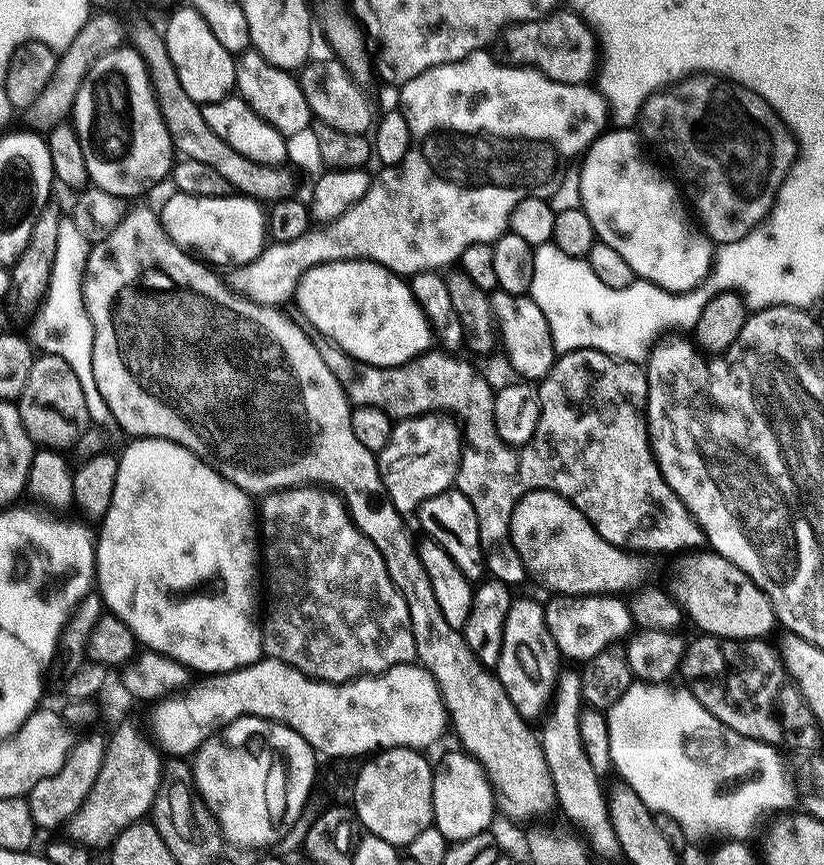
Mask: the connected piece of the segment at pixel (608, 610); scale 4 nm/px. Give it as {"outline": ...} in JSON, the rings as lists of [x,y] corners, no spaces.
{"outline":[[[556,594],[551,599],[552,601],[544,604],[544,617],[548,632],[556,643],[556,651],[561,657],[569,656],[572,660],[587,662],[602,650],[613,647],[620,642],[620,639],[623,641],[633,631],[632,615],[628,613],[627,603],[619,595],[561,596]]]}

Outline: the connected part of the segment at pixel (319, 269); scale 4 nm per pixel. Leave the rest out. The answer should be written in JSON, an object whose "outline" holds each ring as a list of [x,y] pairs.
{"outline":[[[343,260],[319,264],[306,270],[296,287],[294,304],[302,310],[302,314],[306,314],[314,327],[326,334],[328,340],[333,340],[348,356],[367,364],[383,368],[405,364],[429,351],[434,344],[432,327],[428,325],[424,311],[418,306],[409,281],[372,260]]]}

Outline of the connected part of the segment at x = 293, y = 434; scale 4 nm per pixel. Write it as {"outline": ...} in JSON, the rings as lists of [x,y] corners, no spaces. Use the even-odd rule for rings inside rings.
{"outline":[[[145,206],[129,207],[124,213],[122,222],[114,230],[103,233],[97,240],[100,241],[97,244],[95,241],[88,250],[88,261],[84,271],[84,305],[90,314],[90,322],[94,330],[94,378],[98,382],[98,391],[102,394],[102,398],[106,398],[106,406],[110,406],[110,410],[114,414],[117,429],[121,433],[129,432],[129,437],[132,438],[171,440],[175,444],[181,444],[183,448],[190,449],[201,460],[208,461],[230,483],[236,484],[244,492],[256,498],[299,484],[304,486],[325,484],[335,489],[347,504],[348,513],[351,514],[352,521],[356,523],[358,530],[362,530],[362,534],[366,534],[366,538],[370,538],[370,542],[374,542],[374,546],[378,546],[394,586],[402,594],[402,598],[406,598],[406,606],[410,610],[410,626],[414,634],[416,660],[435,678],[436,684],[440,688],[444,706],[450,717],[451,731],[453,733],[456,731],[456,736],[460,739],[459,747],[476,760],[482,754],[486,758],[486,754],[488,754],[486,750],[492,750],[492,758],[494,758],[494,750],[498,752],[498,744],[500,744],[500,732],[502,734],[504,732],[506,734],[524,732],[522,726],[527,726],[529,721],[525,720],[522,714],[518,714],[518,710],[514,710],[514,702],[510,702],[495,671],[485,668],[480,663],[480,659],[472,653],[470,646],[464,640],[463,631],[450,626],[450,622],[446,622],[446,617],[442,615],[438,601],[434,599],[434,586],[430,586],[430,578],[420,561],[417,541],[415,539],[412,541],[412,536],[408,533],[407,526],[404,525],[405,517],[396,509],[394,502],[390,502],[390,494],[386,494],[386,486],[380,477],[377,453],[366,450],[366,446],[362,446],[362,442],[358,442],[357,436],[354,435],[353,405],[342,390],[338,378],[334,378],[334,374],[330,374],[330,370],[326,367],[326,362],[322,362],[322,354],[318,354],[318,350],[314,350],[314,342],[310,342],[308,335],[292,321],[287,311],[271,304],[255,304],[244,296],[236,295],[221,277],[219,280],[212,273],[215,271],[207,263],[201,262],[195,255],[189,254],[170,240],[159,215]]]}

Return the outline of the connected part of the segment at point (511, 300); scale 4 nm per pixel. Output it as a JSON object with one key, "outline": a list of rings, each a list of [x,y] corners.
{"outline":[[[496,290],[491,293],[492,319],[496,326],[502,352],[508,355],[507,367],[511,368],[517,377],[528,382],[539,382],[556,363],[557,350],[552,341],[550,326],[546,322],[546,314],[538,310],[531,295],[515,296]]]}

